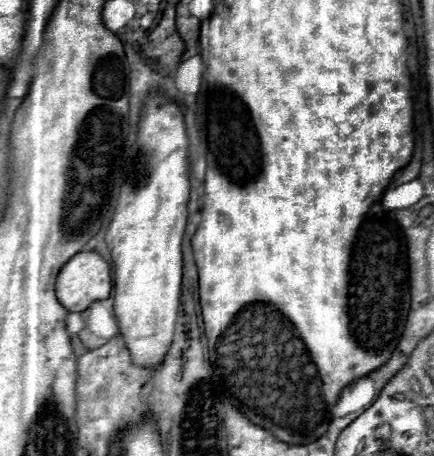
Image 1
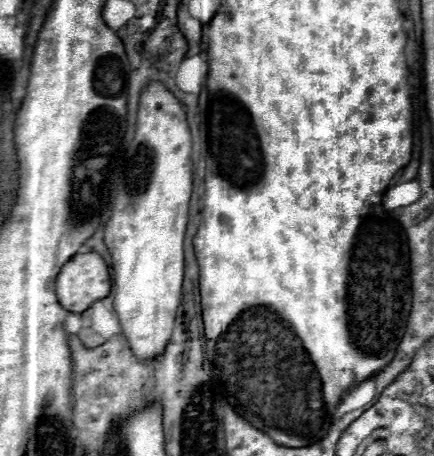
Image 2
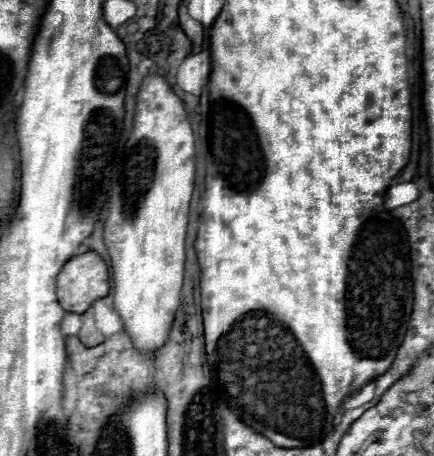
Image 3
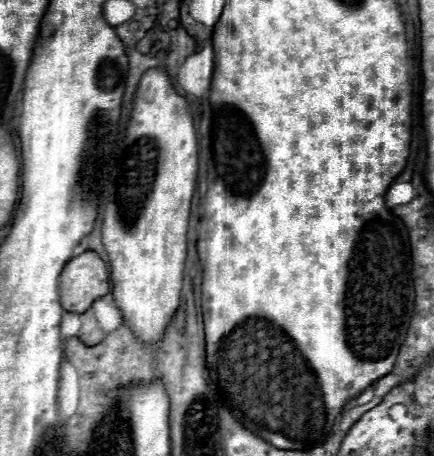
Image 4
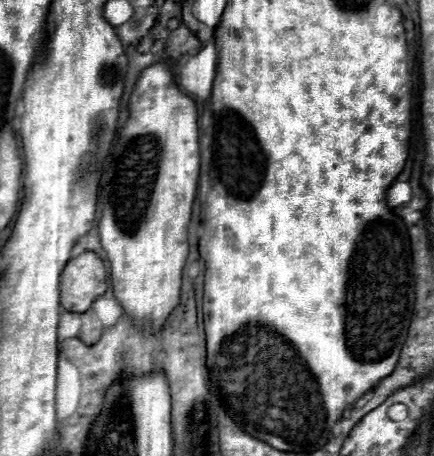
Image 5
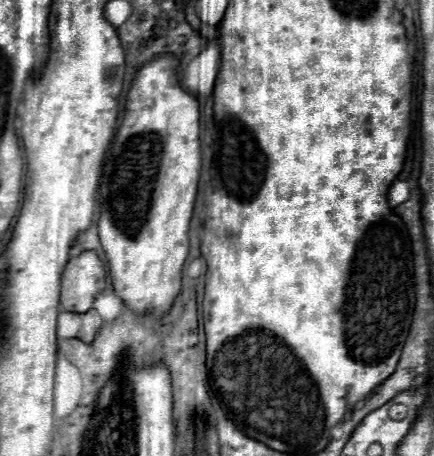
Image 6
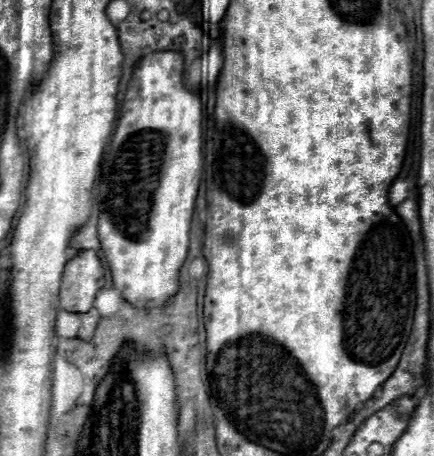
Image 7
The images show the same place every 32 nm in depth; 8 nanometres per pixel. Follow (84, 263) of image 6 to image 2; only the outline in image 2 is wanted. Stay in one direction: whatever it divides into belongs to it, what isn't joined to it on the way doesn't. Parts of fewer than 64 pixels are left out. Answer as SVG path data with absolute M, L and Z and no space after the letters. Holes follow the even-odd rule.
M86 252L86 254L76 254L72 256L60 270L56 278L56 296L58 302L68 310L68 312L84 312L94 304L96 300L102 300L110 294L110 272L108 264L98 256L96 252Z

